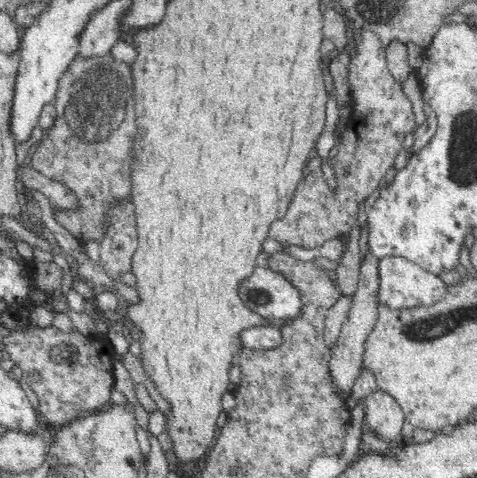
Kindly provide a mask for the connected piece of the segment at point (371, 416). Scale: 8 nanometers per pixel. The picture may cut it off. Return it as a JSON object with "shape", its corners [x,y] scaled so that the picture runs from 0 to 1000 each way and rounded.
{"shape":[[[788,814],[767,833],[761,879],[780,891],[780,902],[792,916],[824,929],[843,925],[841,902],[849,868],[834,841],[803,816]]]}

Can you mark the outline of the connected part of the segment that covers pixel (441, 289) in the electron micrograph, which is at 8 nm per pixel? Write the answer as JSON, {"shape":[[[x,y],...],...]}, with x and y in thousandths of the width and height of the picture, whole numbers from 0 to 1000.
{"shape":[[[807,536],[792,544],[797,567],[797,603],[792,603],[792,634],[813,638],[822,646],[862,646],[876,640],[904,638],[918,632],[937,609],[937,594],[918,573],[897,569],[883,556],[851,540]]]}

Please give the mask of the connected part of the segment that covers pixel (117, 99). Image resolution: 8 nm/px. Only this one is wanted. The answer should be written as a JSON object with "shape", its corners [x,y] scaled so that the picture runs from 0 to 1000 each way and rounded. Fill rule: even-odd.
{"shape":[[[231,113],[195,121],[161,121],[124,167],[113,205],[119,230],[113,272],[122,301],[78,299],[57,335],[80,362],[111,372],[140,389],[161,414],[166,433],[149,441],[117,441],[113,456],[164,502],[210,502],[218,494],[222,439],[247,418],[275,418],[273,372],[277,372],[277,289],[285,285],[285,238],[281,238],[281,178],[275,136],[243,128]]]}

